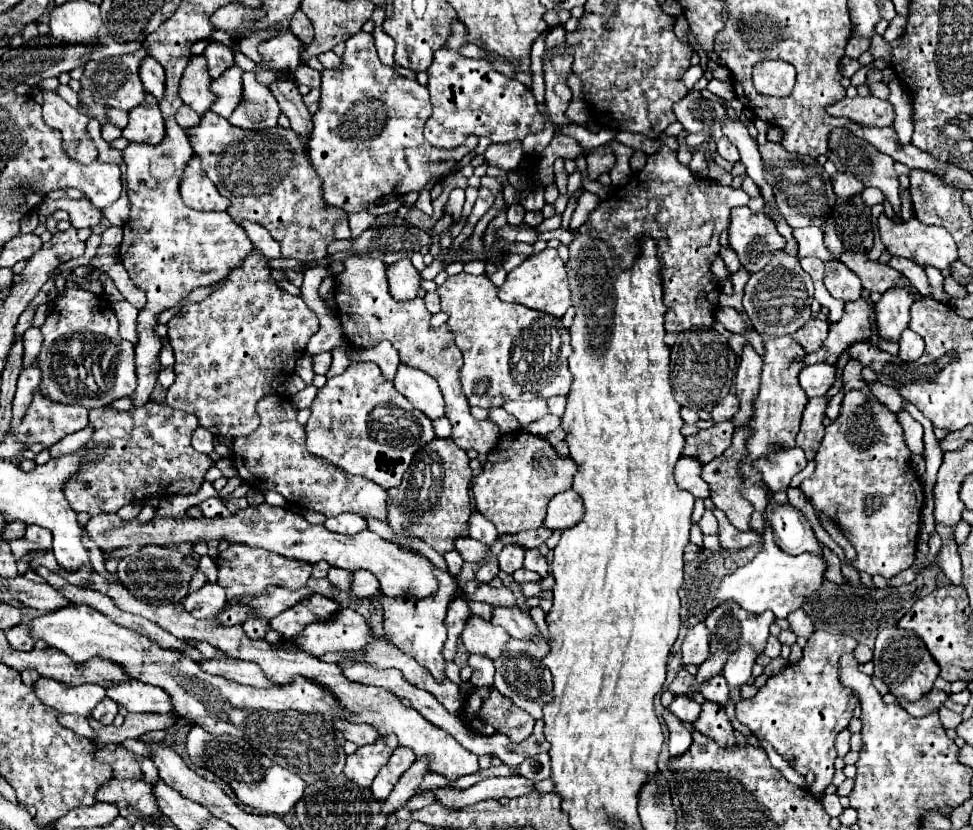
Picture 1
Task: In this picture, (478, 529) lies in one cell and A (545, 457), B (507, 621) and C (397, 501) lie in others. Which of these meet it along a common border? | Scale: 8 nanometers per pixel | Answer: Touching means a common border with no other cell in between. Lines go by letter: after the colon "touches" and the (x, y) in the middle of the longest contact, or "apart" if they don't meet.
A: touches (488, 520)
B: apart
C: touches (467, 523)

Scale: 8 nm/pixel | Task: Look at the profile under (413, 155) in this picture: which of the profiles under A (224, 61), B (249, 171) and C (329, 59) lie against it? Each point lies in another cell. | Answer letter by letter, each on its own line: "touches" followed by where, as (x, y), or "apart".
A: apart
B: touches (322, 189)
C: touches (337, 67)

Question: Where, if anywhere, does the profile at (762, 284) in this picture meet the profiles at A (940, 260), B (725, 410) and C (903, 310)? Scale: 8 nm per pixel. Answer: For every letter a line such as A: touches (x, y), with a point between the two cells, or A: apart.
A: apart
B: apart
C: apart

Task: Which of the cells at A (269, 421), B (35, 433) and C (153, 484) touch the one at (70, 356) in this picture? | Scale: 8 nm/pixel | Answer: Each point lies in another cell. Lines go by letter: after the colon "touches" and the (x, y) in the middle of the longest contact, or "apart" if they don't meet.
A: apart
B: touches (61, 401)
C: touches (99, 407)

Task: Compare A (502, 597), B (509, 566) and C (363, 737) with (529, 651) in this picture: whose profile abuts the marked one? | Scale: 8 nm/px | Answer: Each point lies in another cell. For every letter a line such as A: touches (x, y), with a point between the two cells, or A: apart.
A: apart
B: apart
C: apart

